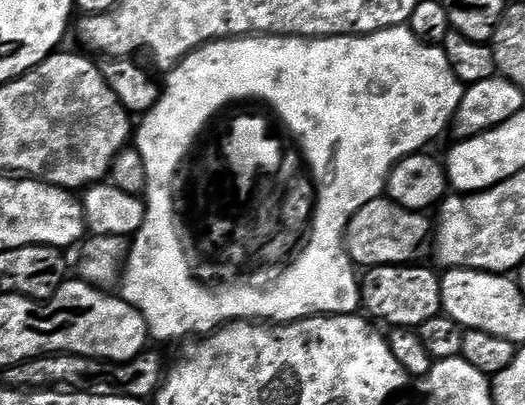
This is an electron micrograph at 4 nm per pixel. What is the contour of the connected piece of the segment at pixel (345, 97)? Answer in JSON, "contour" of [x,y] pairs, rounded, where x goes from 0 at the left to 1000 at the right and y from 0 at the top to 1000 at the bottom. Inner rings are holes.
{"contour":[[[775,64],[735,69],[701,89],[587,94],[480,84],[385,109],[373,128],[362,128],[343,148],[316,188],[318,207],[314,198],[301,252],[291,272],[270,279],[267,296],[272,299],[267,306],[263,299],[253,326],[255,363],[265,368],[269,390],[276,390],[280,526],[276,548],[269,548],[248,595],[230,679],[230,738],[272,778],[282,822],[303,840],[379,835],[406,822],[402,800],[379,800],[379,780],[387,780],[387,770],[417,790],[417,751],[410,751],[410,741],[402,741],[385,711],[371,711],[356,681],[347,612],[341,612],[341,593],[333,593],[333,560],[326,556],[326,435],[333,435],[333,405],[341,405],[341,385],[356,375],[364,336],[379,326],[379,306],[387,306],[387,296],[394,296],[394,286],[402,286],[425,247],[440,247],[440,237],[509,237],[545,289],[547,304],[570,328],[585,370],[581,383],[592,390],[585,410],[608,444],[610,467],[600,481],[608,501],[600,573],[581,630],[547,672],[543,706],[573,726],[573,756],[585,780],[667,780],[682,773],[688,760],[688,691],[661,625],[661,560],[688,509],[703,509],[703,499],[724,491],[735,477],[737,442],[760,395],[808,373],[815,363],[811,356],[825,353],[842,326],[857,319],[886,210],[863,183],[842,116],[794,96]]]}

